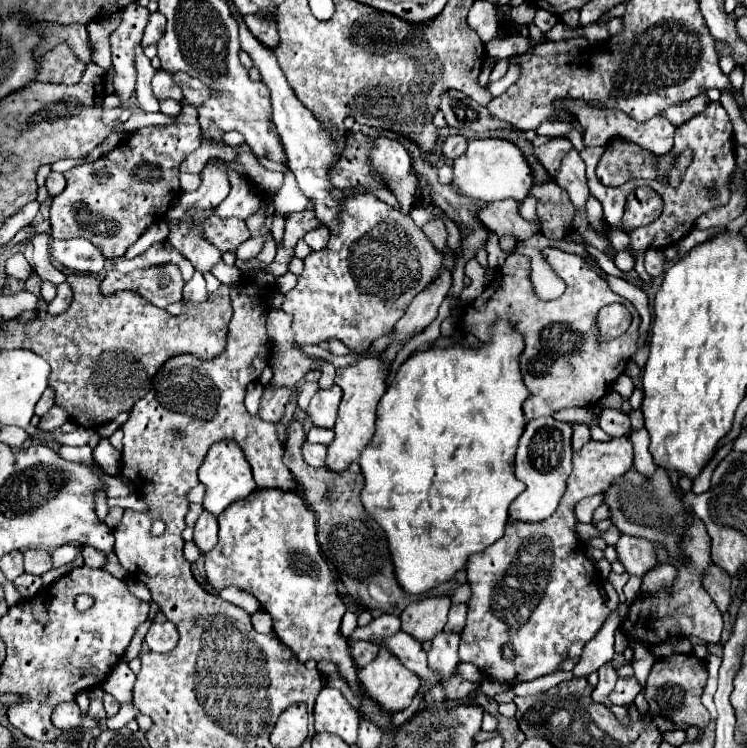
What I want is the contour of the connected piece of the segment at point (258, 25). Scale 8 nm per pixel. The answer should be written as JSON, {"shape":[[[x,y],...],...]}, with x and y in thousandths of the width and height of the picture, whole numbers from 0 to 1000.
{"shape":[[[329,20],[327,28],[337,41],[337,47],[343,47],[343,52],[356,57],[356,63],[367,66],[372,60],[372,41],[367,25],[353,25],[351,20]]]}

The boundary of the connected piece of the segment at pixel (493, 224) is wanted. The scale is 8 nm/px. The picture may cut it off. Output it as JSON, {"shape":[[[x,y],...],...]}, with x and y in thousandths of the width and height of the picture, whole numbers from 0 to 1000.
{"shape":[[[688,266],[651,271],[640,282],[640,290],[653,306],[659,306],[669,317],[688,314],[693,322],[701,322],[715,314],[718,298],[699,293],[699,287],[693,285],[693,271]]]}

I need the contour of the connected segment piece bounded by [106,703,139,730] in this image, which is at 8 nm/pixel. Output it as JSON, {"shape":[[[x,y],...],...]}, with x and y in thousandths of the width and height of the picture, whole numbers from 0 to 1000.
{"shape":[[[177,940],[162,941],[159,952],[153,959],[143,960],[142,969],[149,976],[158,976],[169,971],[173,964],[182,961],[185,955],[185,948]]]}

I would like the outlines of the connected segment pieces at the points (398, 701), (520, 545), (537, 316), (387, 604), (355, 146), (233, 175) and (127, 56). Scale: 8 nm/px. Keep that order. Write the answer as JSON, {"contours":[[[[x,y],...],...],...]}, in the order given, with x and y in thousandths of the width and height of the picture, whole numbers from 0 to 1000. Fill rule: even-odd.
{"contours":[[[[514,865],[493,892],[482,894],[479,910],[487,916],[487,924],[522,953],[541,951],[562,921],[562,905],[546,897],[530,876],[514,870]]],[[[827,584],[814,592],[787,590],[776,603],[768,606],[768,627],[760,638],[758,659],[739,691],[723,699],[680,699],[672,721],[627,747],[624,763],[632,782],[632,801],[627,803],[627,828],[618,841],[618,857],[613,868],[616,884],[635,886],[651,902],[667,905],[680,916],[712,910],[742,897],[768,894],[782,862],[801,846],[817,822],[817,814],[811,811],[811,803],[803,793],[806,774],[801,771],[801,761],[784,747],[782,729],[774,723],[768,707],[774,694],[768,678],[782,664],[809,659],[819,648],[819,640],[827,640],[827,635],[835,635],[835,630],[846,627],[846,614],[849,606],[841,584]]],[[[731,330],[726,336],[728,346],[734,349],[734,354],[742,360],[742,365],[755,373],[758,378],[758,392],[744,400],[744,402],[726,402],[712,384],[710,376],[710,349],[701,341],[680,341],[680,346],[672,352],[672,357],[667,360],[667,368],[661,373],[661,378],[656,384],[651,384],[637,402],[624,410],[621,416],[621,426],[616,440],[632,445],[635,451],[640,451],[643,456],[651,456],[656,451],[656,434],[664,426],[683,426],[688,432],[688,437],[701,448],[704,456],[704,467],[696,475],[696,493],[699,493],[699,504],[704,517],[712,523],[712,531],[701,539],[701,555],[704,560],[715,560],[715,557],[726,557],[726,555],[739,555],[750,547],[760,547],[760,544],[795,544],[811,525],[811,520],[819,517],[819,512],[835,499],[838,485],[846,480],[846,475],[851,472],[851,459],[854,459],[854,434],[857,434],[857,421],[849,413],[849,408],[843,402],[838,402],[835,397],[825,394],[806,370],[801,370],[795,362],[790,362],[776,341],[766,341],[758,338],[752,333],[744,330]],[[817,405],[833,405],[843,413],[846,418],[846,434],[841,437],[838,448],[830,448],[819,456],[809,456],[801,459],[801,434],[798,434],[798,424],[801,416],[809,408]]],[[[391,560],[380,595],[380,622],[388,627],[396,646],[402,646],[407,670],[426,691],[426,726],[434,745],[450,758],[461,785],[479,809],[490,814],[509,814],[509,820],[535,822],[538,814],[552,803],[552,795],[533,785],[514,710],[509,710],[509,702],[493,691],[482,672],[482,654],[487,651],[485,635],[469,630],[458,630],[455,635],[450,635],[439,627],[418,627],[402,608],[402,598],[407,595],[407,590],[410,579],[404,574],[404,566],[399,560]]],[[[463,178],[463,199],[455,215],[439,229],[439,242],[461,254],[479,247],[506,247],[493,221],[495,186],[482,178]]],[[[305,226],[305,239],[308,239],[308,261],[285,281],[286,287],[297,293],[319,290],[329,295],[353,274],[353,263],[337,253],[327,231]]],[[[177,4],[161,15],[163,31],[147,47],[150,82],[153,82],[153,119],[163,138],[174,135],[182,122],[182,92],[179,92],[179,63],[190,52],[193,36],[198,31],[198,12]]]]}

